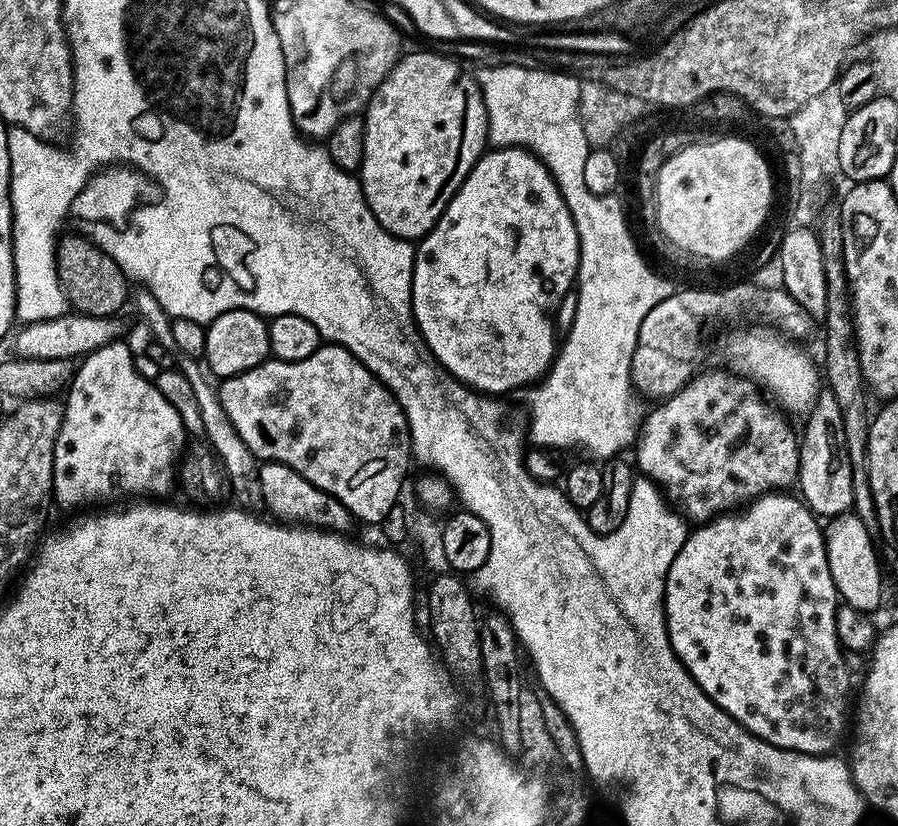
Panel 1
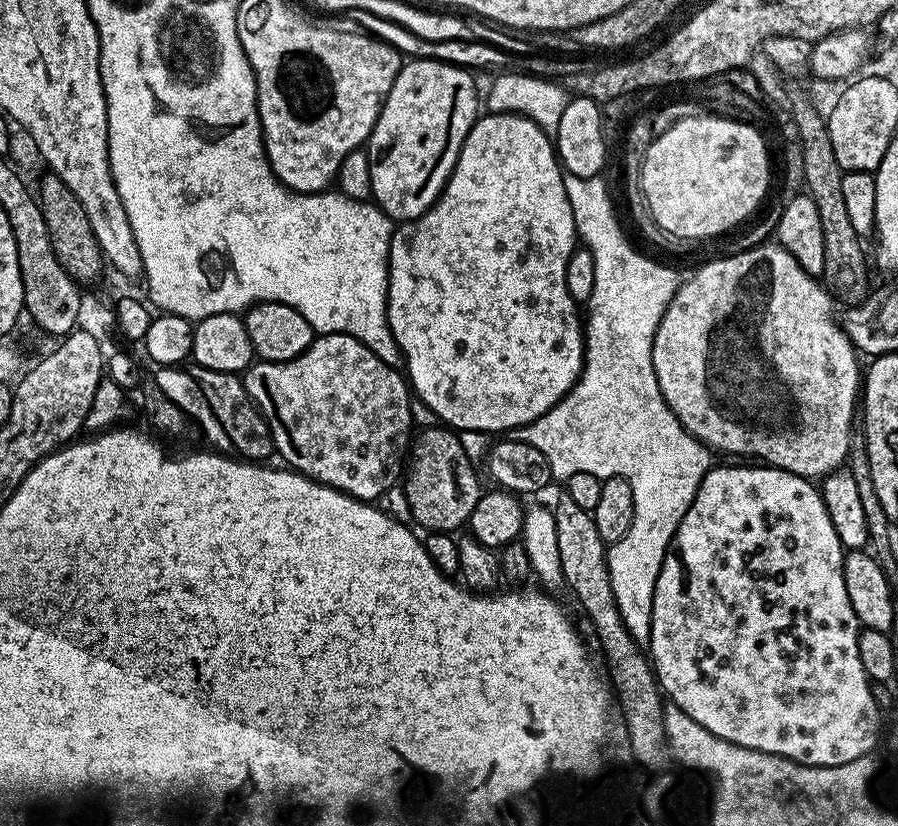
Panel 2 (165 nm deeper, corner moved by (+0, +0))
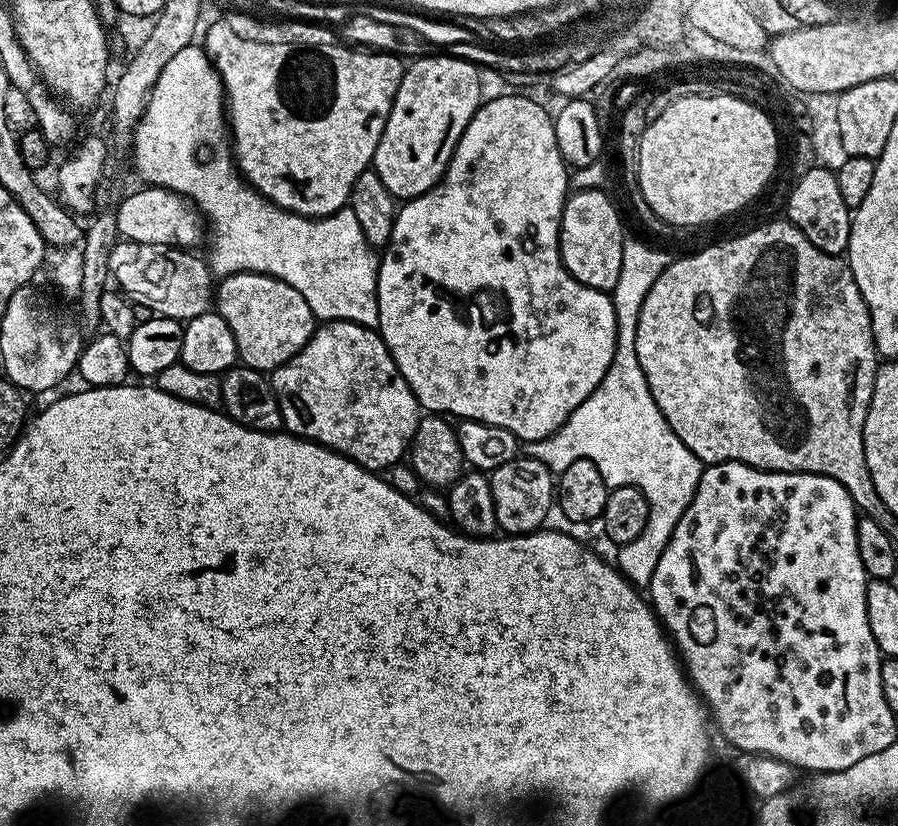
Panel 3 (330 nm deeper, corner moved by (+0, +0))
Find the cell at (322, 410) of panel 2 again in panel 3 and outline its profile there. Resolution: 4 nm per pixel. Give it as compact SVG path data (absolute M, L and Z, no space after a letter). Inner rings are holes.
M333 320L317 327L308 344L294 358L270 373L272 389L282 410L284 428L293 436L313 440L338 454L361 464L369 472L379 473L400 459L405 459L422 417L416 395L398 370L390 350L384 345L379 331L363 328L361 324Z

